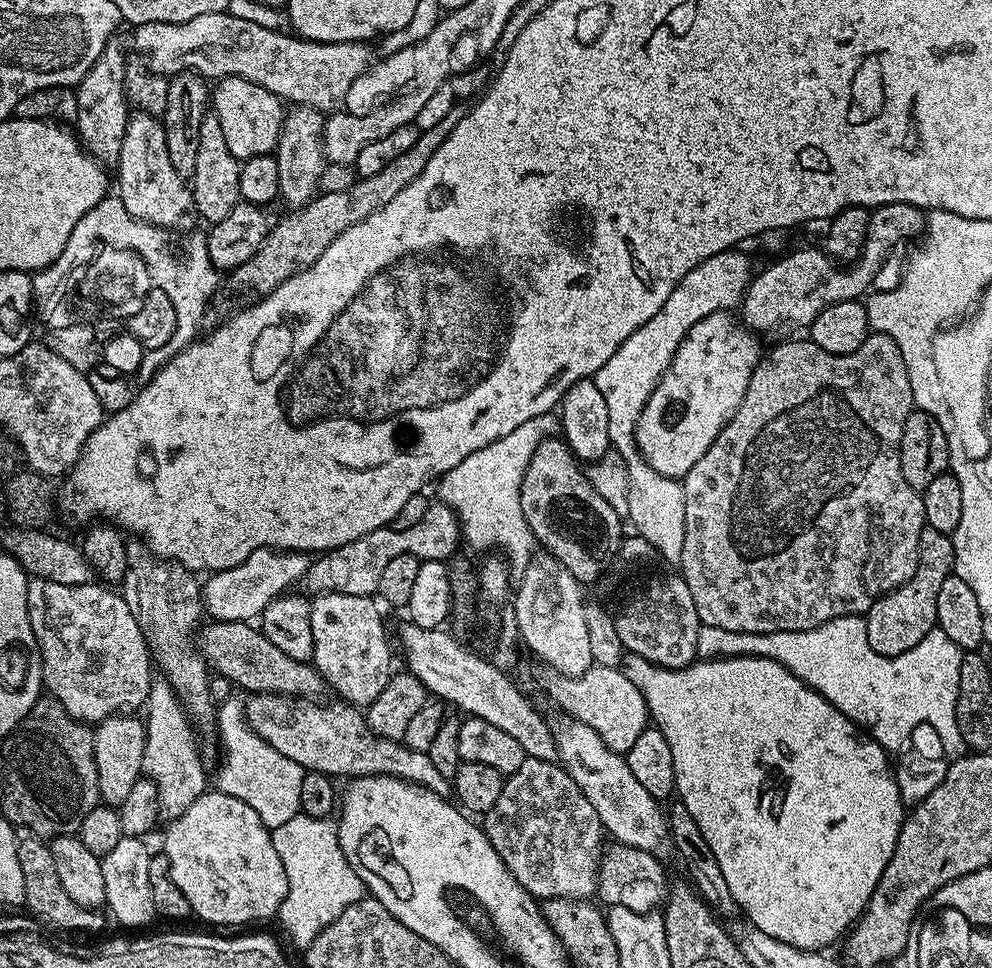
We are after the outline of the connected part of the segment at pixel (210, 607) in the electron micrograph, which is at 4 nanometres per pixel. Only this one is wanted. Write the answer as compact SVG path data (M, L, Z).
M259 548L246 558L246 562L238 562L238 566L227 568L221 572L213 572L202 584L204 612L213 621L242 620L255 621L266 610L266 606L276 596L283 596L289 591L291 584L299 585L308 573L310 556L307 552L281 550L279 548Z

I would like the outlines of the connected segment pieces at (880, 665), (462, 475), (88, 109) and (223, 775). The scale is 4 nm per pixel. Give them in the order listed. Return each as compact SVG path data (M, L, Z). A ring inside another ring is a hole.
M839 616L817 628L797 632L735 632L722 630L722 626L700 625L698 630L697 657L702 660L719 660L725 656L762 656L777 660L790 670L804 684L822 694L833 706L843 709L844 705L844 663L848 660L848 696L852 701L846 711L853 722L866 727L866 706L886 702L886 692L908 692L918 690L918 684L928 682L922 676L932 676L936 688L954 690L958 686L958 674L964 652L941 628L934 627L914 650L906 650L897 656L883 656L868 645L864 616Z
M555 415L530 418L530 422L522 422L518 430L510 430L506 438L498 438L470 454L470 458L462 458L454 470L438 480L439 503L450 506L456 512L466 544L472 548L499 550L516 570L526 567L538 548L536 536L522 514L522 478L526 474L526 466L530 466L530 458L534 458L534 450L538 450L541 442L549 439L557 428Z
M110 42L98 54L94 66L75 85L78 98L78 114L74 121L75 131L85 152L96 157L105 166L115 165L120 159L120 139L126 134L126 122L130 115L128 97L124 94L124 73L126 59L124 52Z
M231 698L223 701L218 708L218 737L224 747L224 757L220 760L220 769L216 772L215 791L225 792L250 806L258 818L262 818L265 826L271 830L282 826L282 822L290 822L290 818L301 815L300 799L302 798L302 778L306 769L298 762L290 762L286 754L280 754L278 750L262 739L253 728L248 725L248 713L243 699Z

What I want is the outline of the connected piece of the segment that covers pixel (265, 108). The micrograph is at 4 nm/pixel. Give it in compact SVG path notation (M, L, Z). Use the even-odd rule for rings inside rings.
M226 76L211 89L210 108L222 122L222 138L238 161L246 161L255 155L275 153L280 131L284 128L285 105L270 90L250 82L242 76Z

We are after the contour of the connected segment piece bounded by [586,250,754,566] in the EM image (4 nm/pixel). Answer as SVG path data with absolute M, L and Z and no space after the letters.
M744 250L719 252L694 266L694 270L674 286L674 294L666 298L666 306L662 306L646 326L638 326L638 330L614 350L610 362L606 362L594 377L610 417L612 446L602 459L587 465L586 475L618 515L632 519L635 535L646 538L653 553L669 560L672 566L680 563L682 538L686 534L684 485L679 479L658 474L658 470L644 461L636 445L636 427L654 386L670 366L678 346L682 346L682 338L688 336L690 326L715 312L735 309L743 301L744 292L753 280L754 269L747 254L740 251Z

